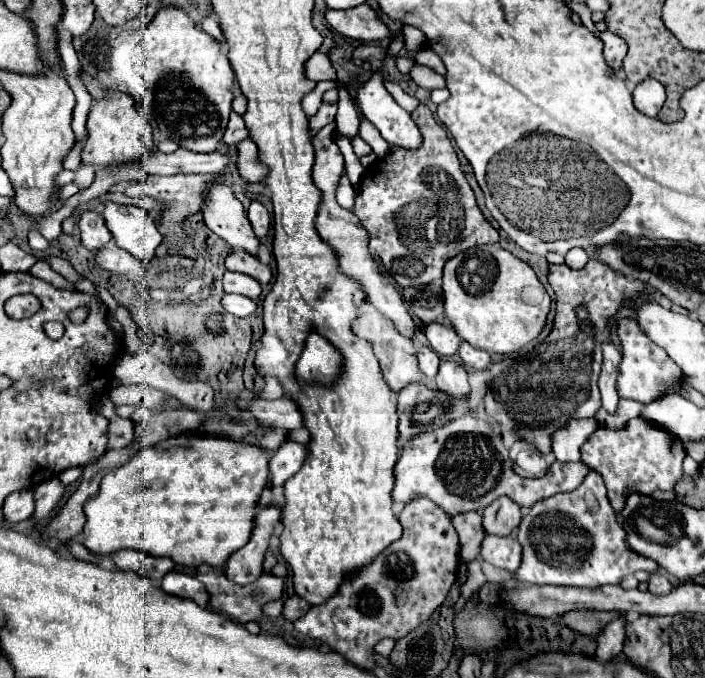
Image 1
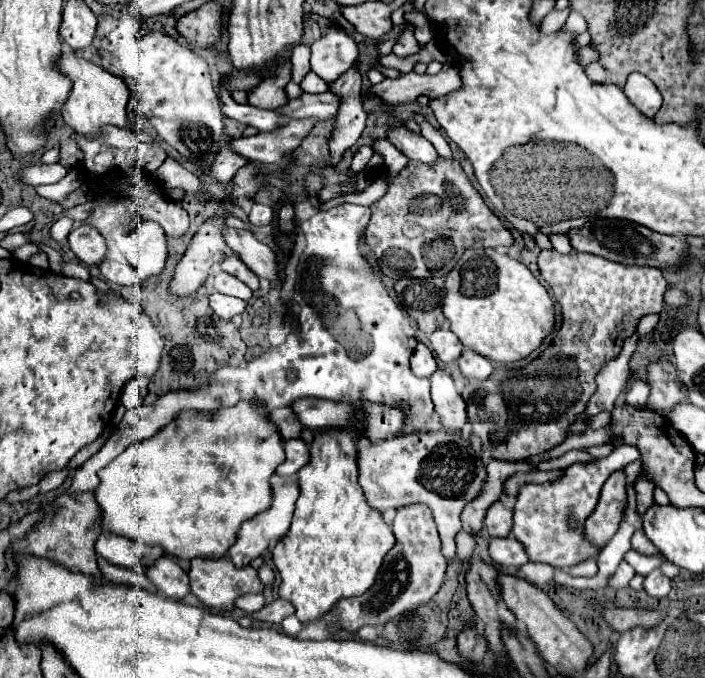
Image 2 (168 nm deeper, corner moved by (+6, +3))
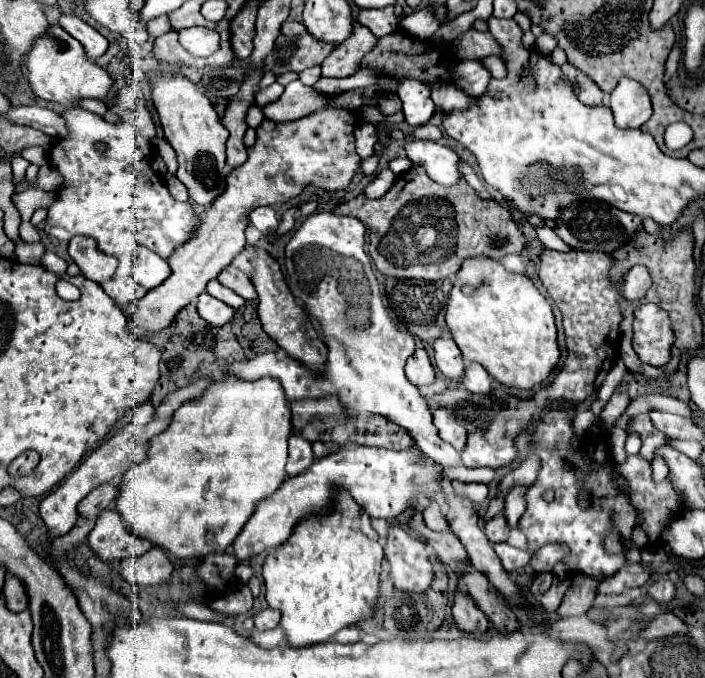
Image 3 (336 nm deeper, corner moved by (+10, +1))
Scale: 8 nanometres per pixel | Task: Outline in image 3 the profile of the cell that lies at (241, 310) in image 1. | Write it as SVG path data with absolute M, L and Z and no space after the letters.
M203 292L203 294L199 296L197 312L199 312L199 316L201 316L205 322L209 322L209 324L213 324L213 326L223 326L223 324L227 324L227 322L233 318L233 314L235 314L235 310L233 310L231 306L225 306L221 300L209 296L207 292Z

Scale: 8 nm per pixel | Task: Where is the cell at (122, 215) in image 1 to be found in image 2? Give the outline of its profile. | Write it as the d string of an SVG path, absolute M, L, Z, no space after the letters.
M143 220L133 232L119 236L117 246L129 264L145 276L161 274L167 258L167 240L157 222Z

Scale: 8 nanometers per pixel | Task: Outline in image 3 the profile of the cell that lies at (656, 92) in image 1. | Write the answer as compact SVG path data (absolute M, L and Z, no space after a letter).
M631 78L619 80L617 88L611 92L609 108L619 128L639 128L651 118L653 112L647 90Z

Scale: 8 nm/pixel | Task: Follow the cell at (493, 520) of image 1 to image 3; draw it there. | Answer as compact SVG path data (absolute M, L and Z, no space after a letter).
M499 512L495 518L491 518L485 526L485 534L489 538L489 542L505 542L509 536L509 524L505 520L505 514Z

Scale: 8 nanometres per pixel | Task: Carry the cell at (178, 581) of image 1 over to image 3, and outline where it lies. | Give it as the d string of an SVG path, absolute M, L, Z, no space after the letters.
M153 546L147 554L141 554L141 558L123 560L121 568L123 568L125 580L137 586L163 584L171 578L171 572L173 572L173 566L165 550L159 546Z

